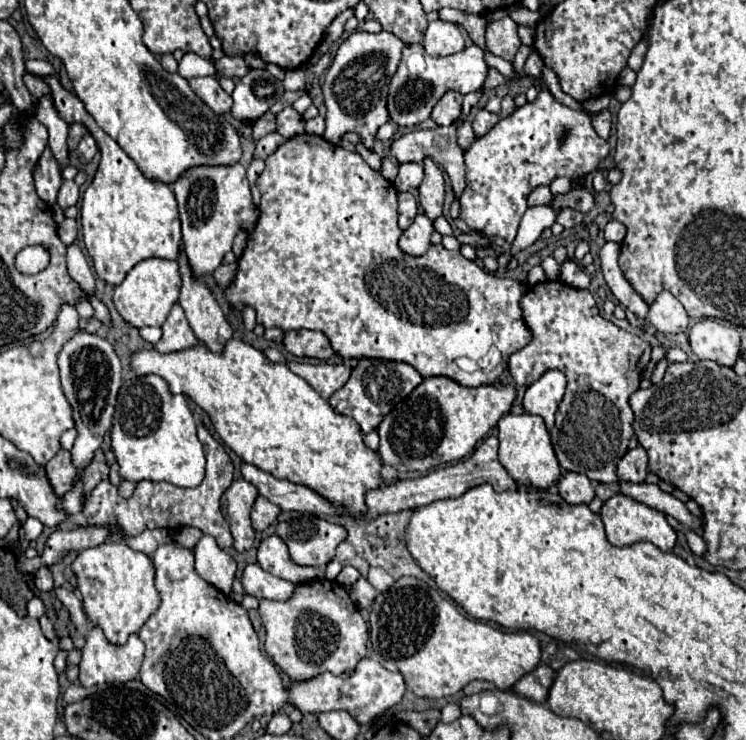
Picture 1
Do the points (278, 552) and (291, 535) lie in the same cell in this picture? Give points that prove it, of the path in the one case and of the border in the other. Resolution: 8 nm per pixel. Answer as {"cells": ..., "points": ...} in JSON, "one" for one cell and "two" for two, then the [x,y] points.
{"cells":"two","points":[[276,534],[288,546],[290,557],[296,565],[321,567],[324,569]]}

